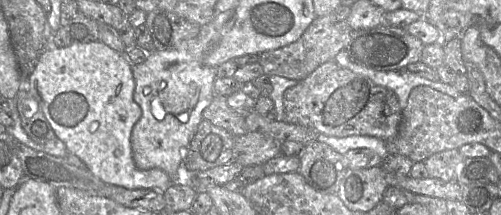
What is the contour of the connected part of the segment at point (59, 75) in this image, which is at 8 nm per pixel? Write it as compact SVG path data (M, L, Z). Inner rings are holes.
M100 41L46 49L26 80L26 88L39 103L56 137L66 145L68 152L78 156L91 173L104 183L130 190L152 188L162 191L173 184L168 174L159 168L140 170L135 166L131 133L141 118L142 110L133 99L135 80L132 64L125 54L116 52Z

